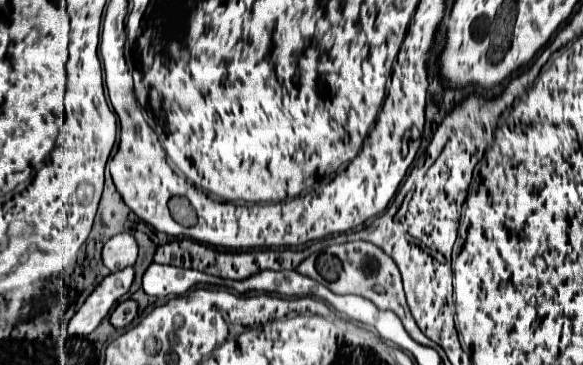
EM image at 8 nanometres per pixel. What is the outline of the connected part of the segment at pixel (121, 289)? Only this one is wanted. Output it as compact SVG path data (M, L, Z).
M134 267L110 273L86 299L80 311L72 317L68 325L70 335L90 335L100 325L100 321L108 317L114 303L128 293L132 281L134 281Z

